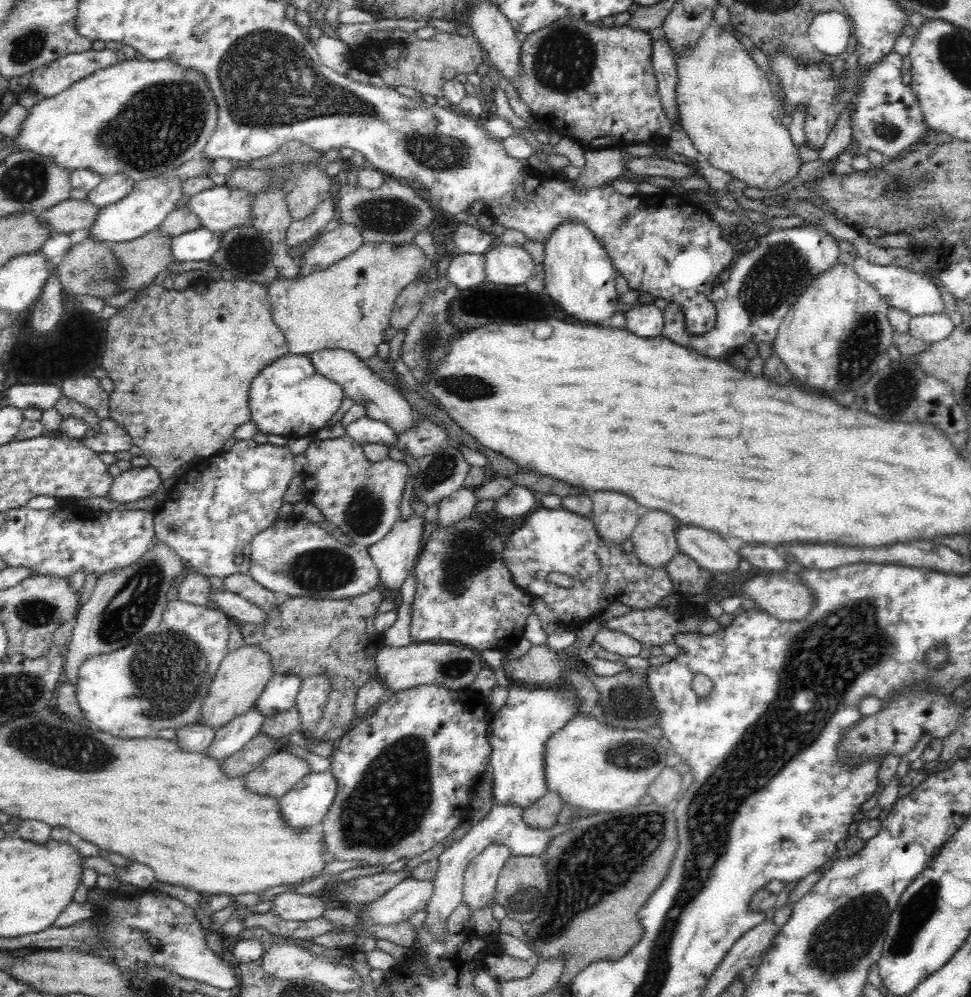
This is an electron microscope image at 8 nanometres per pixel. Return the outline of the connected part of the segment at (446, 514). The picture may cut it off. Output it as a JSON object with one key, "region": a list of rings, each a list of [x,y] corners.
{"region":[[[460,487],[440,501],[436,526],[448,528],[473,514],[476,502],[474,487]]]}

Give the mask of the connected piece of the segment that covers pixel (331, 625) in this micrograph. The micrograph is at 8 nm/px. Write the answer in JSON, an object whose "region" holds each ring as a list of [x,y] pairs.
{"region":[[[376,586],[367,593],[338,600],[316,599],[304,596],[290,597],[276,608],[266,612],[266,620],[258,626],[242,623],[242,645],[258,645],[270,653],[274,674],[292,673],[301,679],[324,673],[330,679],[328,700],[316,728],[311,732],[314,741],[337,741],[352,729],[354,720],[354,704],[358,689],[373,676],[376,667],[376,652],[384,646],[383,633],[374,629],[376,611],[382,601],[387,598],[383,587]]]}

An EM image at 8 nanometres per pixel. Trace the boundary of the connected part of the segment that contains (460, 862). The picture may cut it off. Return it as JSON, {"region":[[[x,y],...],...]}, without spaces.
{"region":[[[494,803],[491,811],[477,823],[472,823],[471,828],[464,836],[454,841],[439,857],[438,871],[433,879],[434,891],[430,902],[426,905],[426,921],[424,924],[431,930],[431,934],[443,943],[446,938],[447,918],[452,914],[455,908],[463,902],[464,893],[464,872],[474,860],[489,844],[504,844],[514,856],[539,856],[544,857],[546,846],[550,844],[554,838],[554,830],[550,829],[534,829],[524,822],[522,819],[522,807],[516,805],[504,805],[502,803]]]}

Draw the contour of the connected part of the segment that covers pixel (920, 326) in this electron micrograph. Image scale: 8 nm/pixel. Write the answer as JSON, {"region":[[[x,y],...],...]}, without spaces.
{"region":[[[947,312],[913,316],[908,324],[908,335],[932,344],[944,340],[954,327]]]}

